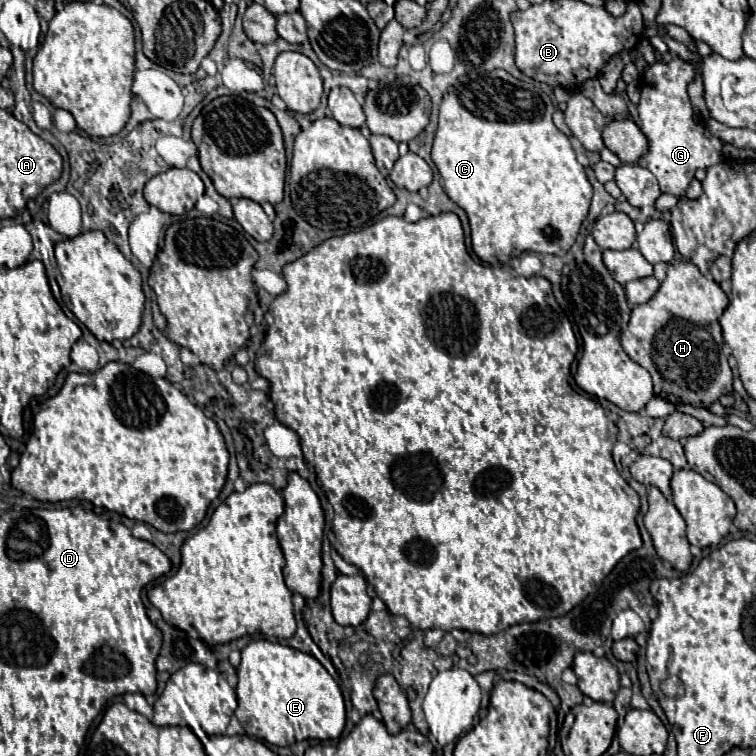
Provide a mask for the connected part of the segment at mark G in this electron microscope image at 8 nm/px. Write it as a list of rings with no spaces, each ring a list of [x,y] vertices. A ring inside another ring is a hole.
[[[658,60],[644,74],[642,98],[638,104],[638,114],[642,120],[640,128],[650,142],[650,152],[644,154],[638,160],[638,164],[642,168],[648,168],[656,176],[660,192],[672,194],[676,198],[682,198],[686,194],[686,188],[698,168],[706,170],[722,160],[722,142],[706,138],[704,122],[692,110],[686,92],[688,82],[692,80],[694,80],[694,70],[690,64],[680,60],[664,64],[662,60]]]

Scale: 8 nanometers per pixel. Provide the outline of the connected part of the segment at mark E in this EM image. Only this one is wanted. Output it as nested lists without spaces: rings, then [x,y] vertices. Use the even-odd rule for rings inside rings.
[[[254,640],[242,650],[242,662],[238,666],[238,708],[236,718],[240,720],[244,732],[252,738],[264,740],[276,746],[290,746],[306,738],[330,740],[338,738],[344,730],[344,698],[336,680],[326,672],[326,668],[312,656],[290,646],[282,646],[270,640]]]

